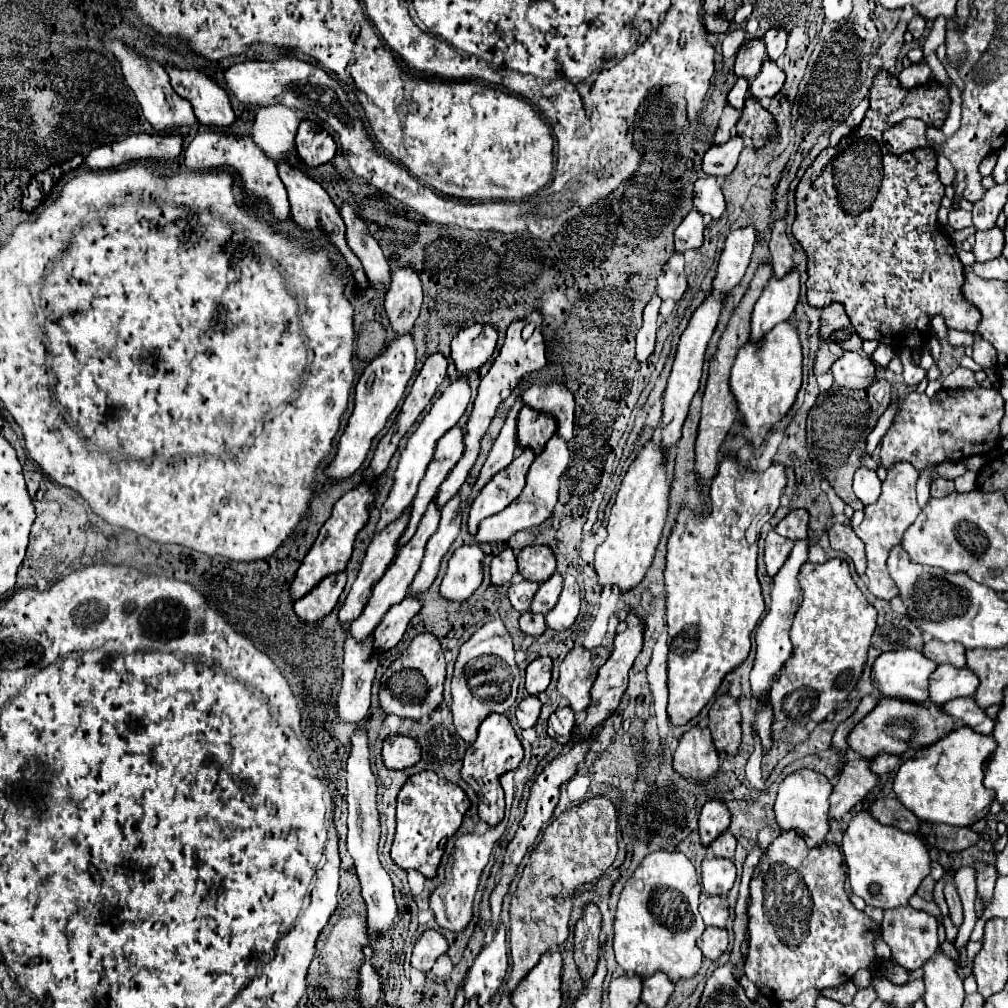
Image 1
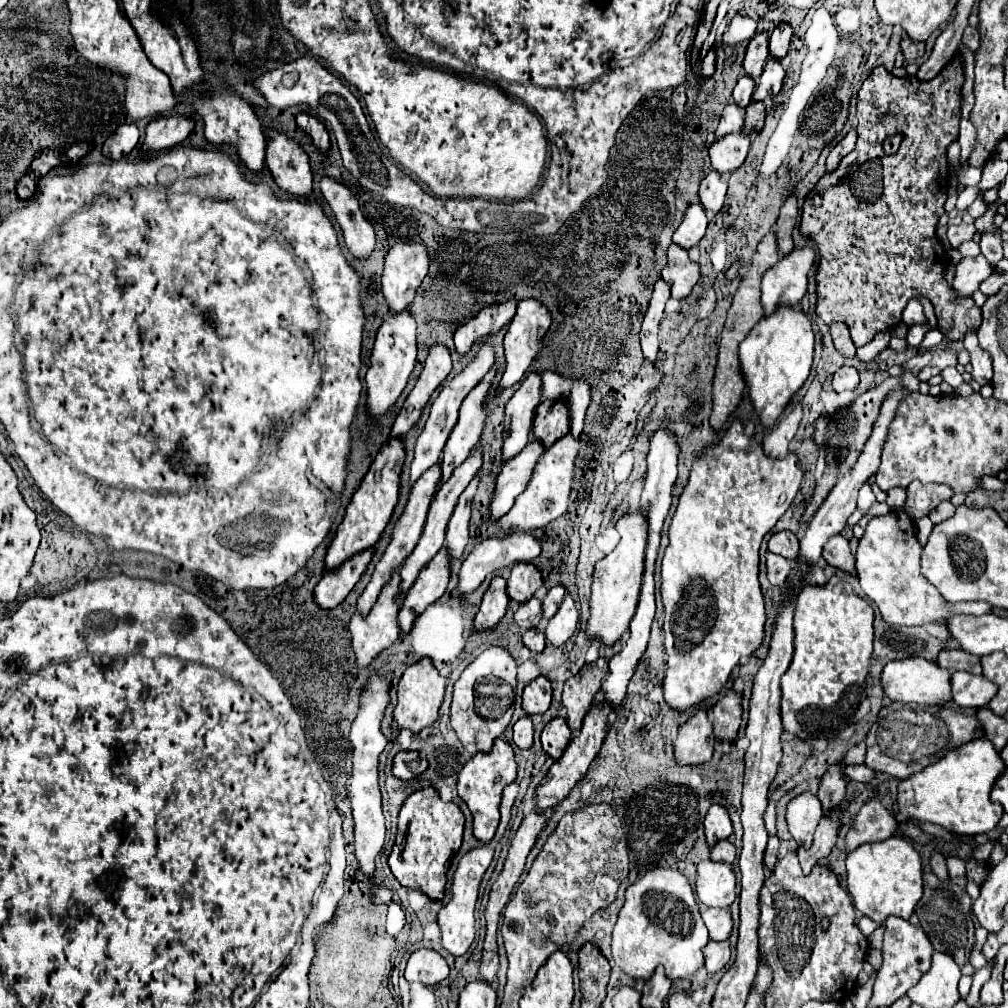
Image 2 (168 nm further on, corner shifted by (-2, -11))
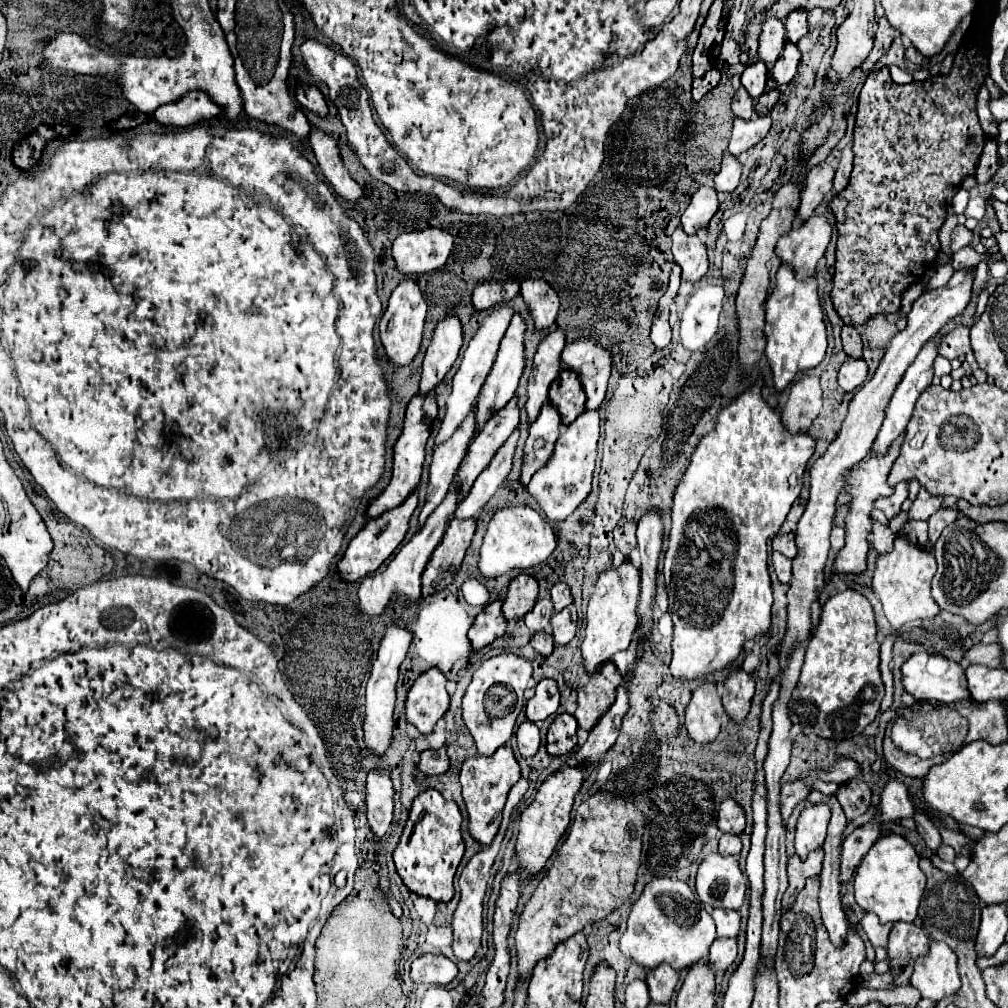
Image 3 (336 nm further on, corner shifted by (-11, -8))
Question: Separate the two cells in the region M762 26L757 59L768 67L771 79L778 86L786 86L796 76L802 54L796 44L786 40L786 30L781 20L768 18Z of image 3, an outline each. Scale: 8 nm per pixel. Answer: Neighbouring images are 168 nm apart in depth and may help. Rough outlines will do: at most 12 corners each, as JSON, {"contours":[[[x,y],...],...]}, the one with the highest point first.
{"contours":[[[768,18],[757,59],[770,71],[785,48],[784,23]],[[786,45],[768,72],[778,86],[796,76],[801,56],[797,45]]]}

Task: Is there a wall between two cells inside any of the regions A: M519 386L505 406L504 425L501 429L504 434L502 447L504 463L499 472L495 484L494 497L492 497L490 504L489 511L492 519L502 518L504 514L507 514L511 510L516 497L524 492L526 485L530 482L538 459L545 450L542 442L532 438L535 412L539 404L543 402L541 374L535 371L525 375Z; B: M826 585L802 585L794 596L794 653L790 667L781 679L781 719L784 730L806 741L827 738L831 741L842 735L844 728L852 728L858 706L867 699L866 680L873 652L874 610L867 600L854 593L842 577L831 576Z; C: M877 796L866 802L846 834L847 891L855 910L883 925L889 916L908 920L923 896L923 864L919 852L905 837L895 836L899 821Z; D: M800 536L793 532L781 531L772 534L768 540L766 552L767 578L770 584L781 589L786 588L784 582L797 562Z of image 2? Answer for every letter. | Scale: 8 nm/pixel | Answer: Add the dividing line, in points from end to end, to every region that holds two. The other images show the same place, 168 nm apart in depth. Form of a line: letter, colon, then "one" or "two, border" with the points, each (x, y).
A: two, border (532, 438), (518, 453), (504, 462)
B: one
C: two, border (894, 835), (880, 841), (862, 843), (846, 854)
D: two, border (768, 551), (782, 555), (794, 563)

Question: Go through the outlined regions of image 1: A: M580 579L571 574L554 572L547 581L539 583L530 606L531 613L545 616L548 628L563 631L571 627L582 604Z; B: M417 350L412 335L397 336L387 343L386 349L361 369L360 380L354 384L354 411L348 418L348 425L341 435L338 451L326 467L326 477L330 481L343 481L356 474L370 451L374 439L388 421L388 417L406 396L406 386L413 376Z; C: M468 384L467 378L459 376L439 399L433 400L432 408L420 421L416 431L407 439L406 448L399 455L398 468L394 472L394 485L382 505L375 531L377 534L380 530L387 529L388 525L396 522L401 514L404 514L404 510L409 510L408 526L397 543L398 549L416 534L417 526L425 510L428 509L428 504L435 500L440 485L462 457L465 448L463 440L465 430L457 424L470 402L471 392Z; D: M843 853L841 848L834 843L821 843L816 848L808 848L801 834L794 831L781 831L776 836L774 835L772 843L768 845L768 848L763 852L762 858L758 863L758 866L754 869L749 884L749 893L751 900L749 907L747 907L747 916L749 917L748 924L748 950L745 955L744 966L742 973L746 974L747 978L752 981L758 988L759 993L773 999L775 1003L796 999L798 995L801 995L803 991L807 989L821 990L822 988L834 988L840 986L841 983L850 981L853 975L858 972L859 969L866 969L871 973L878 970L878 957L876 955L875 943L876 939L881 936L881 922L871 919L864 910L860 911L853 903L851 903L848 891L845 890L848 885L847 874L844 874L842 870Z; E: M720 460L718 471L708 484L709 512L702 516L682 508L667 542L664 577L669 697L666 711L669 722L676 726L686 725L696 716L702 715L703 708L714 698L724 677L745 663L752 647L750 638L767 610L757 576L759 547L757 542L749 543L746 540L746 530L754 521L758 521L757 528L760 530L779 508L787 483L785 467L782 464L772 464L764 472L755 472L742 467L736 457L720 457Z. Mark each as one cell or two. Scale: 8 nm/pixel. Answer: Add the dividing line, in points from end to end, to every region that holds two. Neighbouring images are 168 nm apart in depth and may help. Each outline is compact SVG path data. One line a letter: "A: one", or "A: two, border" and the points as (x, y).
A: two, border (563, 575), (559, 596), (555, 605), (545, 616)
B: one
C: two, border (457, 426), (452, 427), (435, 444), (434, 452), (419, 481), (409, 509)
D: one
E: one

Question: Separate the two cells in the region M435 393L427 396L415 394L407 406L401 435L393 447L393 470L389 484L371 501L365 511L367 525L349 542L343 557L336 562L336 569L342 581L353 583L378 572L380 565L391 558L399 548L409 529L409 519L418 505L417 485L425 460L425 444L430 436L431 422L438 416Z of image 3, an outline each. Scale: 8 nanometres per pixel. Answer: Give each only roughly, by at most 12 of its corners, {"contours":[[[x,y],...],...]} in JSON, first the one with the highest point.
{"contours":[[[435,393],[415,394],[393,447],[389,484],[367,521],[395,509],[420,483],[425,444],[438,416]],[[403,504],[367,522],[336,562],[342,581],[378,572],[407,534],[418,505]]]}

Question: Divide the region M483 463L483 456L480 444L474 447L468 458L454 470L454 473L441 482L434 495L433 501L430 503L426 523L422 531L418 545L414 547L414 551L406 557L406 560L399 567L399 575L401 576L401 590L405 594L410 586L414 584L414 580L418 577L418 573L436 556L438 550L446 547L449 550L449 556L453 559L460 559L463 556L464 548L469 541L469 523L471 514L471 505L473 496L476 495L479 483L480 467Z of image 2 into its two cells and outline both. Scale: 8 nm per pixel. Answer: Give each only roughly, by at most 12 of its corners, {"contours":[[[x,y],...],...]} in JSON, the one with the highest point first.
{"contours":[[[480,444],[441,482],[418,545],[399,567],[405,594],[445,545],[446,527],[483,463]],[[476,474],[461,492],[446,527],[444,547],[452,560],[469,541],[471,505],[480,483]]]}

